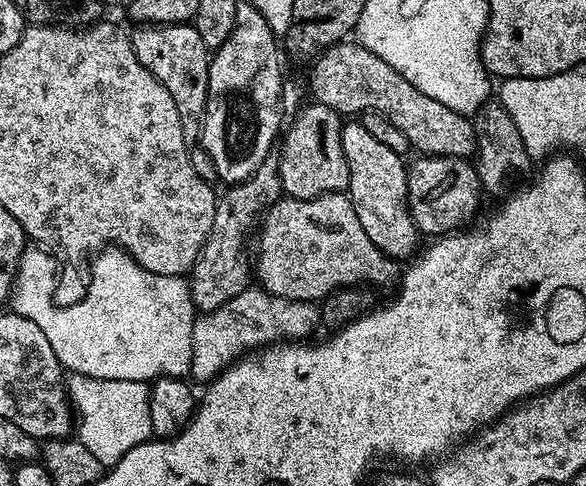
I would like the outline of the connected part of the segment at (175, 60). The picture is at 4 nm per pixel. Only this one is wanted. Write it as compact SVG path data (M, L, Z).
M154 23L138 26L136 30L131 35L135 57L139 57L141 64L165 86L167 93L171 93L175 109L179 109L179 121L183 125L185 144L189 146L191 165L195 165L195 173L199 173L203 181L212 184L217 179L217 170L204 147L198 145L201 142L201 121L205 118L205 102L209 92L211 51L189 23Z

